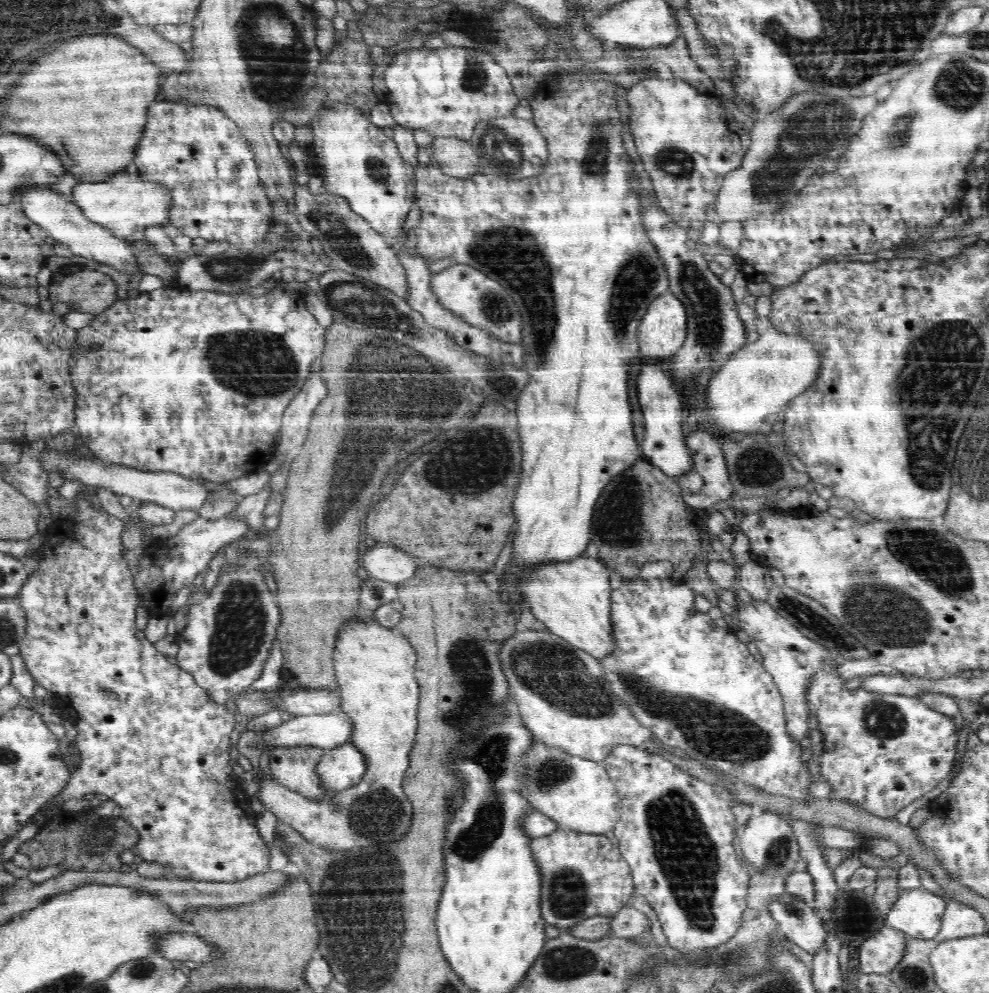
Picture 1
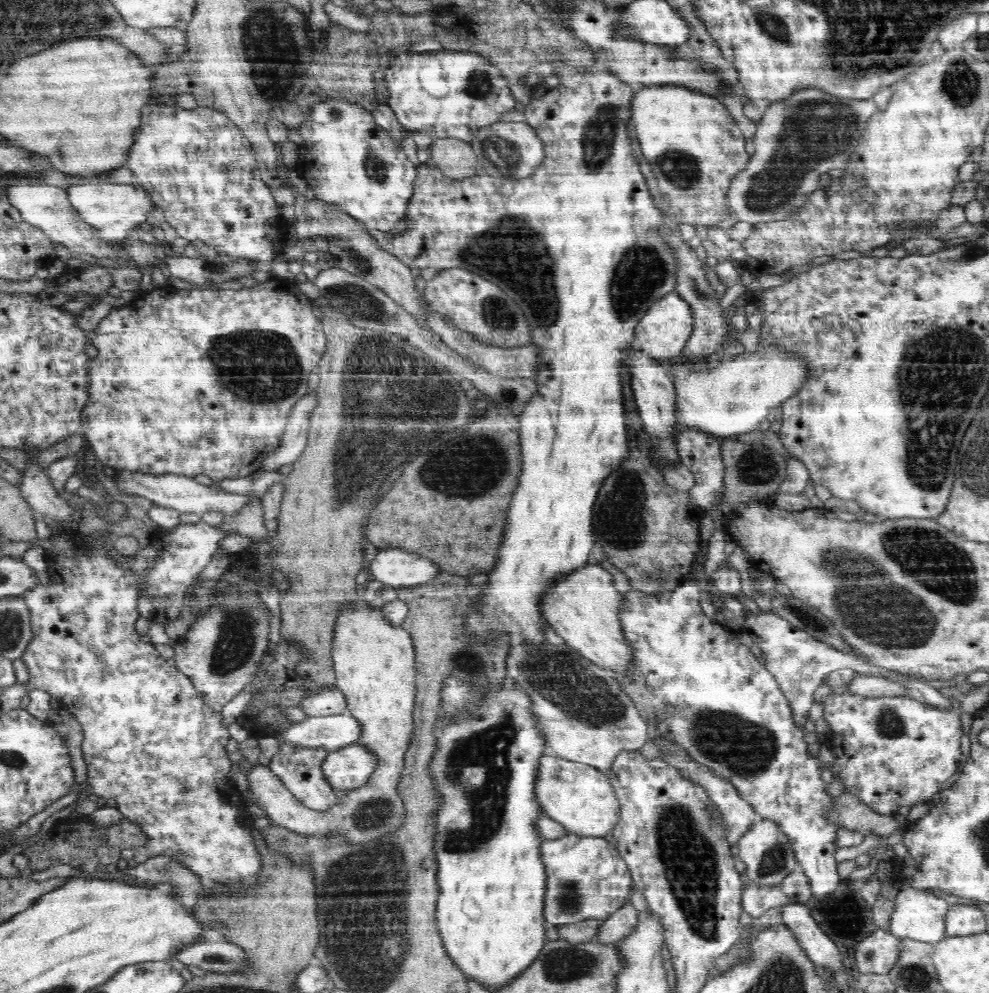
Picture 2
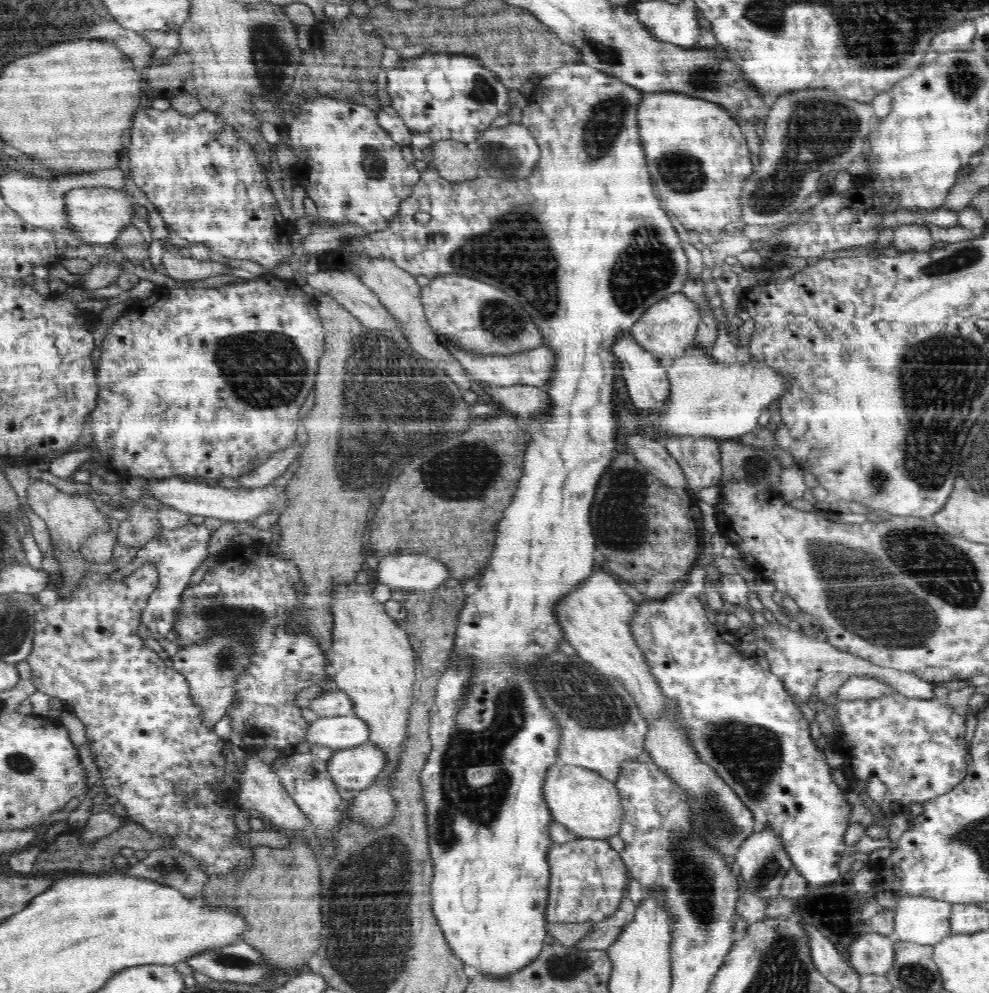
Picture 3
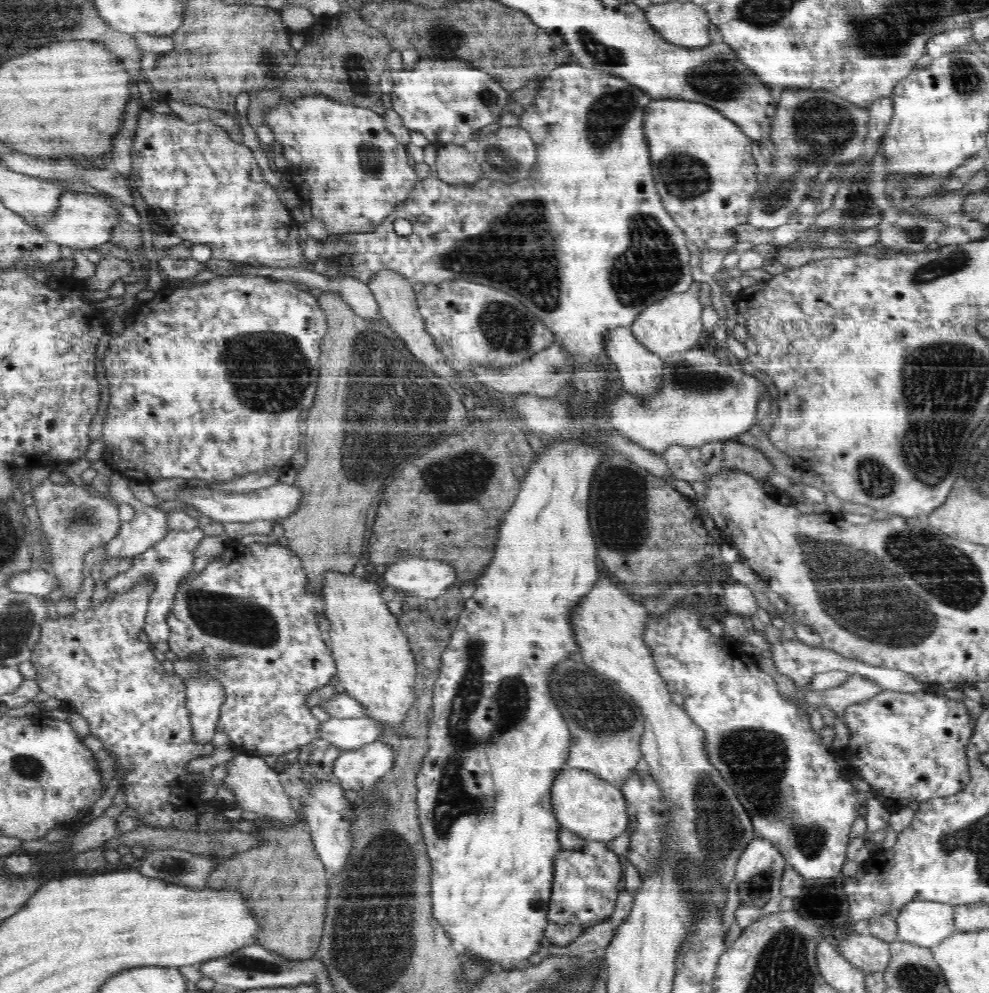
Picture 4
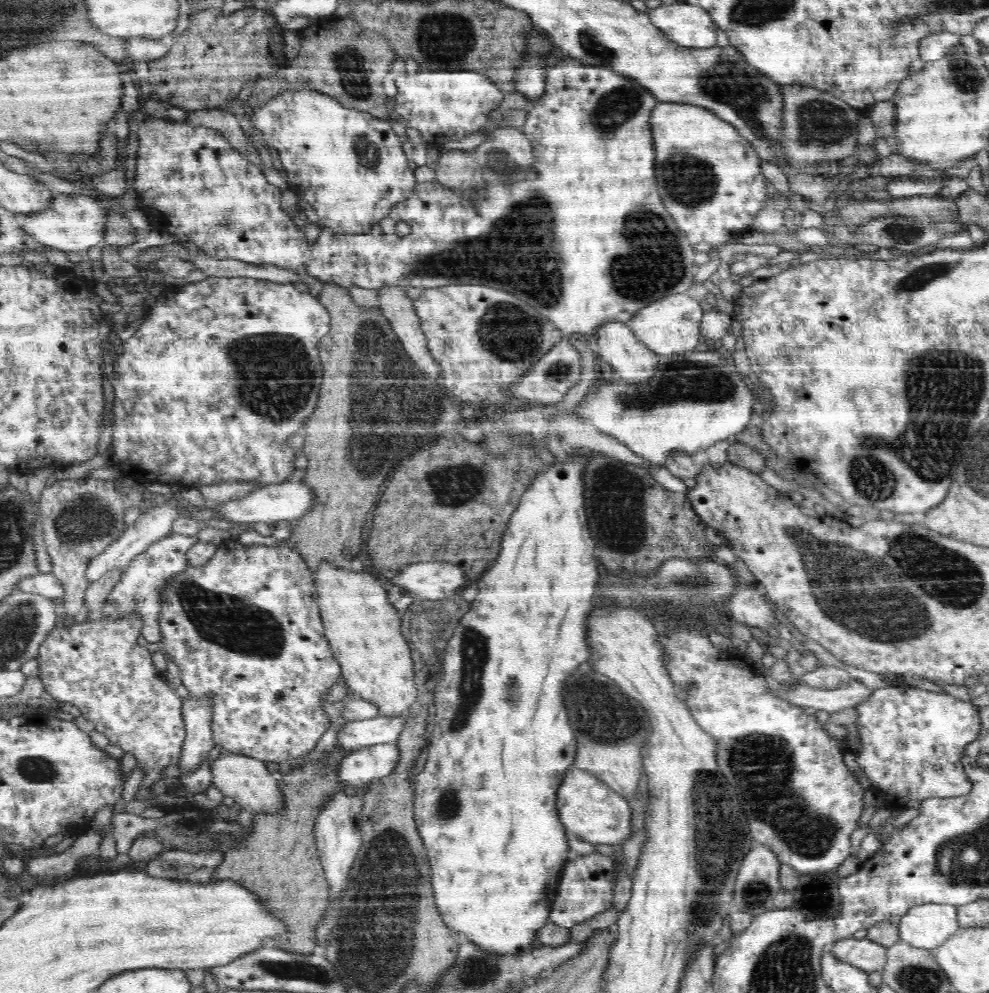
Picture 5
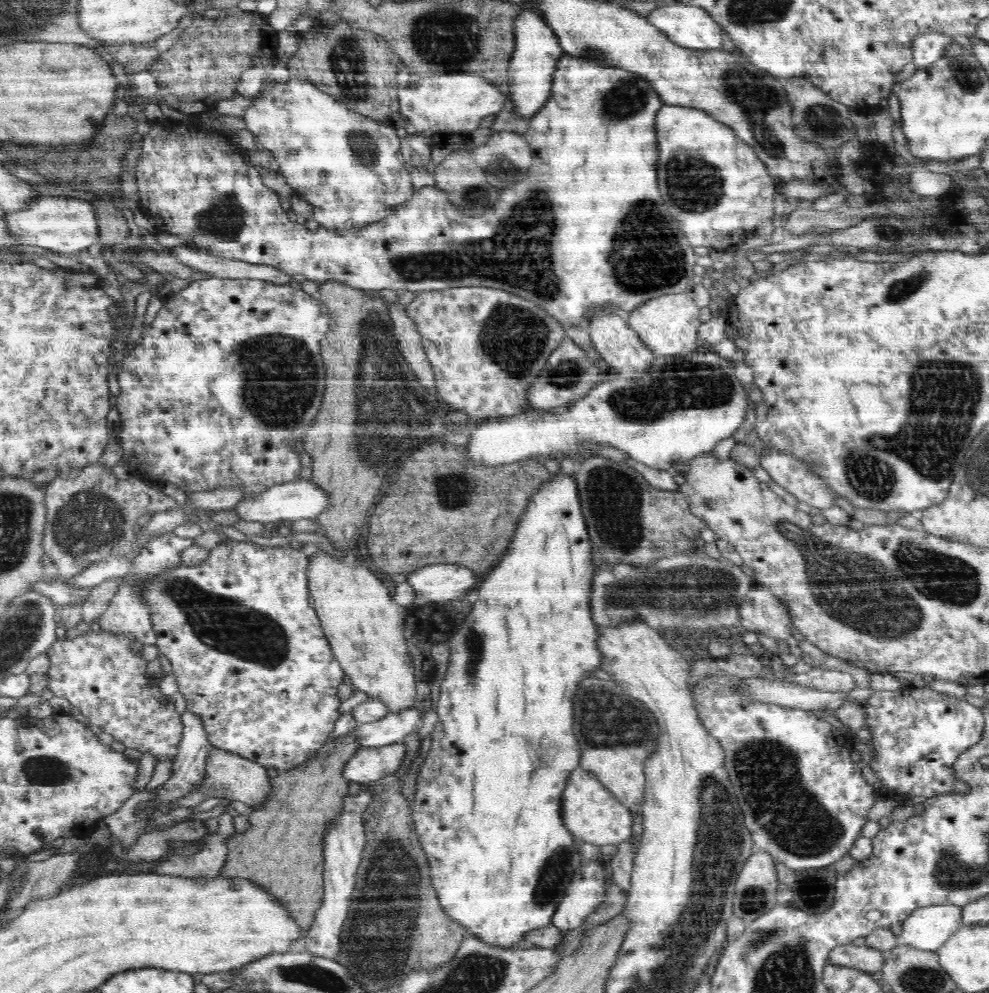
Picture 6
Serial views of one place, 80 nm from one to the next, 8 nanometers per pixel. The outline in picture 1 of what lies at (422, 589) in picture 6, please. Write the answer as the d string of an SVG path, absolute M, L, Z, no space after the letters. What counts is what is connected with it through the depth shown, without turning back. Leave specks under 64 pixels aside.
M375 544L373 548L363 547L360 558L361 567L366 569L369 577L400 584L414 578L421 564L417 559L397 547Z

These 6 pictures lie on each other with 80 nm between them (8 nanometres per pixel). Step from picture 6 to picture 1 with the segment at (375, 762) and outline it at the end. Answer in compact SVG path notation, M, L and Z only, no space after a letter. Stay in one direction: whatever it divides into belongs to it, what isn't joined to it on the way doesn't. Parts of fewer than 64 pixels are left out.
M348 742L326 751L316 766L324 790L342 792L363 779L367 765L364 756Z

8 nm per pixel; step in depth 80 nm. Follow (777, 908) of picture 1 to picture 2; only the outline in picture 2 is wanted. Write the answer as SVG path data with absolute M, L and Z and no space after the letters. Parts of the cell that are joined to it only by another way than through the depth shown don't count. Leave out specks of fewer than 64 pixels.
M792 902L782 907L782 923L792 929L809 959L819 970L829 970L829 974L838 974L842 970L842 958L836 944L816 924L813 909L809 904Z

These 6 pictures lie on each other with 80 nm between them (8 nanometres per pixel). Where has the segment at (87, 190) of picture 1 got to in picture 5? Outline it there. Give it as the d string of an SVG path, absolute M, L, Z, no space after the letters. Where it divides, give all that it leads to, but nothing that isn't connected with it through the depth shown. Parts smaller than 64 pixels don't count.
M56 194L51 198L49 205L38 212L19 214L18 225L22 231L31 234L36 242L45 247L61 250L63 252L85 253L92 246L101 246L105 231L103 216L108 212L108 208L98 203L94 197L81 194Z

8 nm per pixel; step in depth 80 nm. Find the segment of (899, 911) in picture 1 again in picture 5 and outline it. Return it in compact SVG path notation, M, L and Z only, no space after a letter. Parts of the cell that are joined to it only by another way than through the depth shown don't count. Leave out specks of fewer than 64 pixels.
M920 904L900 918L899 935L914 948L942 946L958 929L957 907L950 904Z

